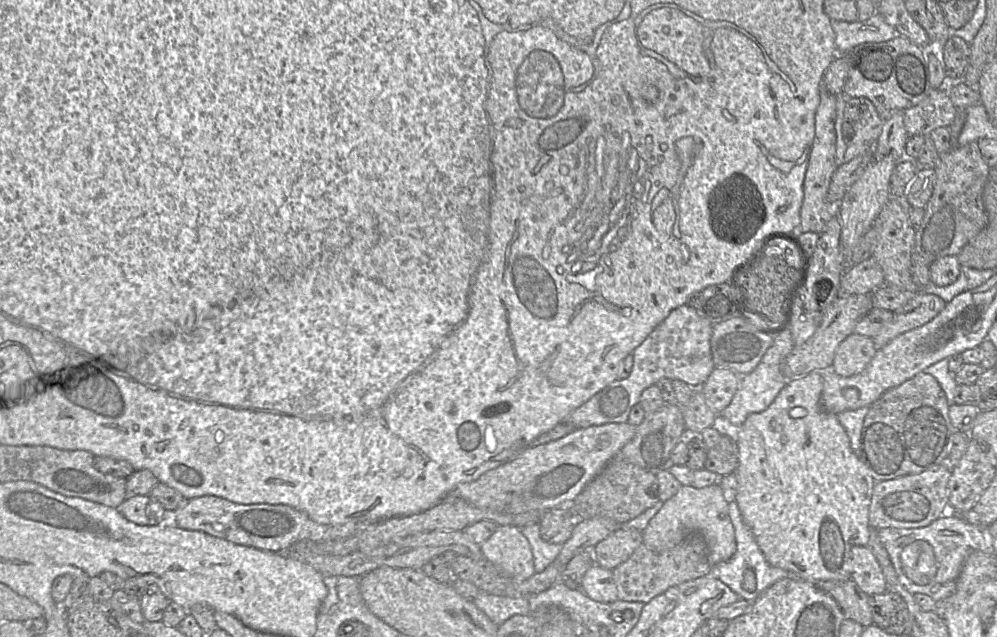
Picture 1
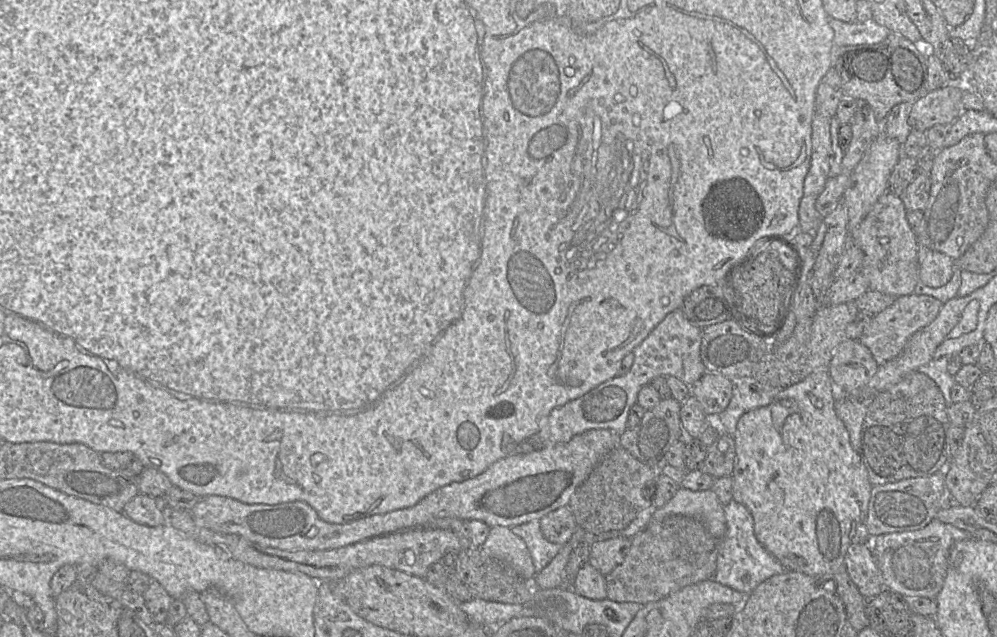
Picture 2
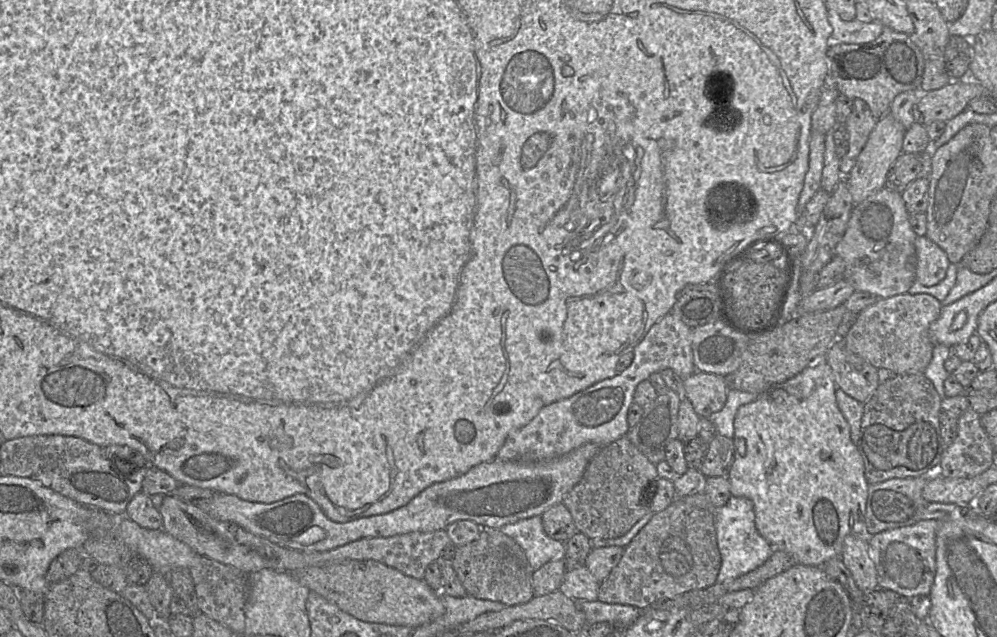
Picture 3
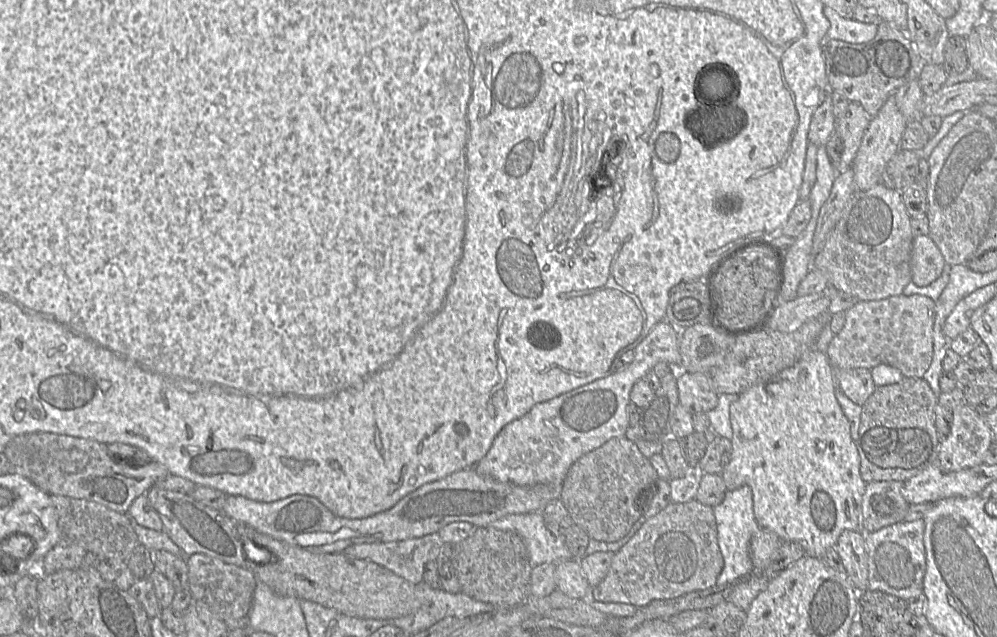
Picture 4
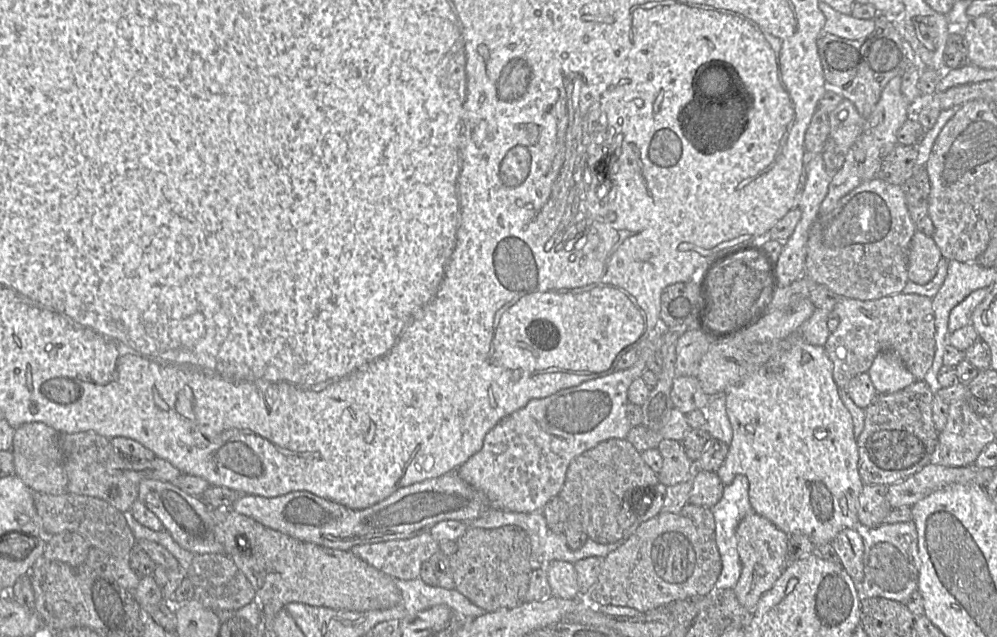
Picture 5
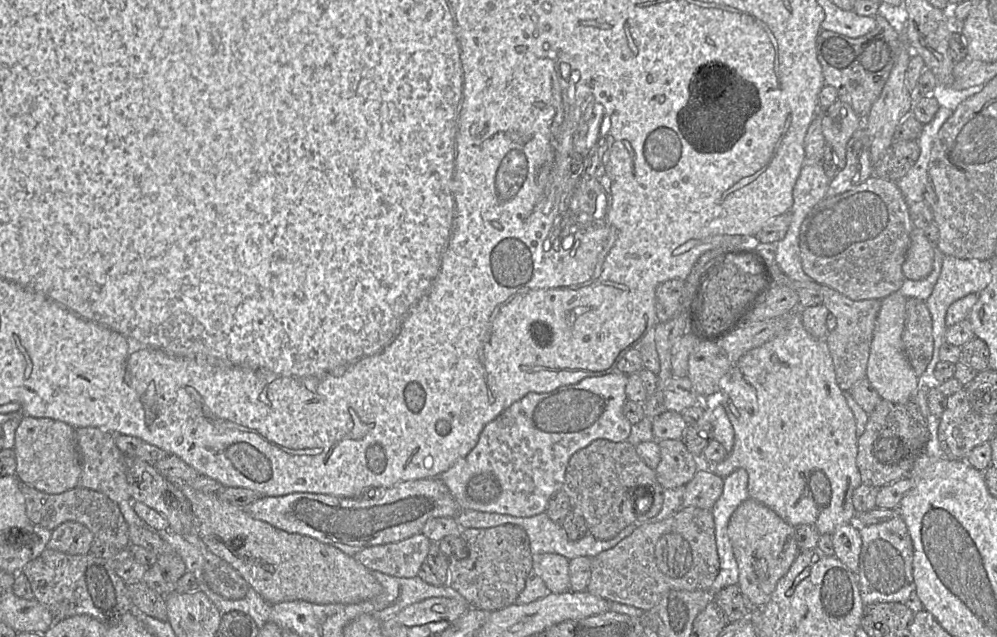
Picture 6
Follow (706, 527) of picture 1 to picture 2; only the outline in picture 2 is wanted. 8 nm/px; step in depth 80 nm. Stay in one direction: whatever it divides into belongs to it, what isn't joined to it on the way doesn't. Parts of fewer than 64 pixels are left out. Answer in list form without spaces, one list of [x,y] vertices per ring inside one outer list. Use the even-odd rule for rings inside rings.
[[[679,487],[675,495],[664,506],[654,512],[651,517],[651,523],[676,514],[701,520],[717,541],[725,535],[724,506],[711,488],[693,491]]]

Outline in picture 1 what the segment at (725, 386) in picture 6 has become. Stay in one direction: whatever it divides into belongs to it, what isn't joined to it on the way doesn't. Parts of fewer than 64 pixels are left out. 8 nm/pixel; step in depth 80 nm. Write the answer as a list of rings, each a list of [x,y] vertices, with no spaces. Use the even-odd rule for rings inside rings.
[[[812,371],[803,377],[790,379],[767,409],[750,414],[745,422],[734,431],[734,440],[738,446],[738,465],[734,471],[738,483],[735,502],[744,522],[751,530],[756,543],[770,565],[793,572],[800,579],[813,583],[844,581],[851,578],[850,549],[853,546],[868,545],[870,537],[869,510],[872,491],[876,483],[868,473],[866,465],[853,452],[849,437],[837,415],[828,413],[821,408],[822,390],[823,372]]]

